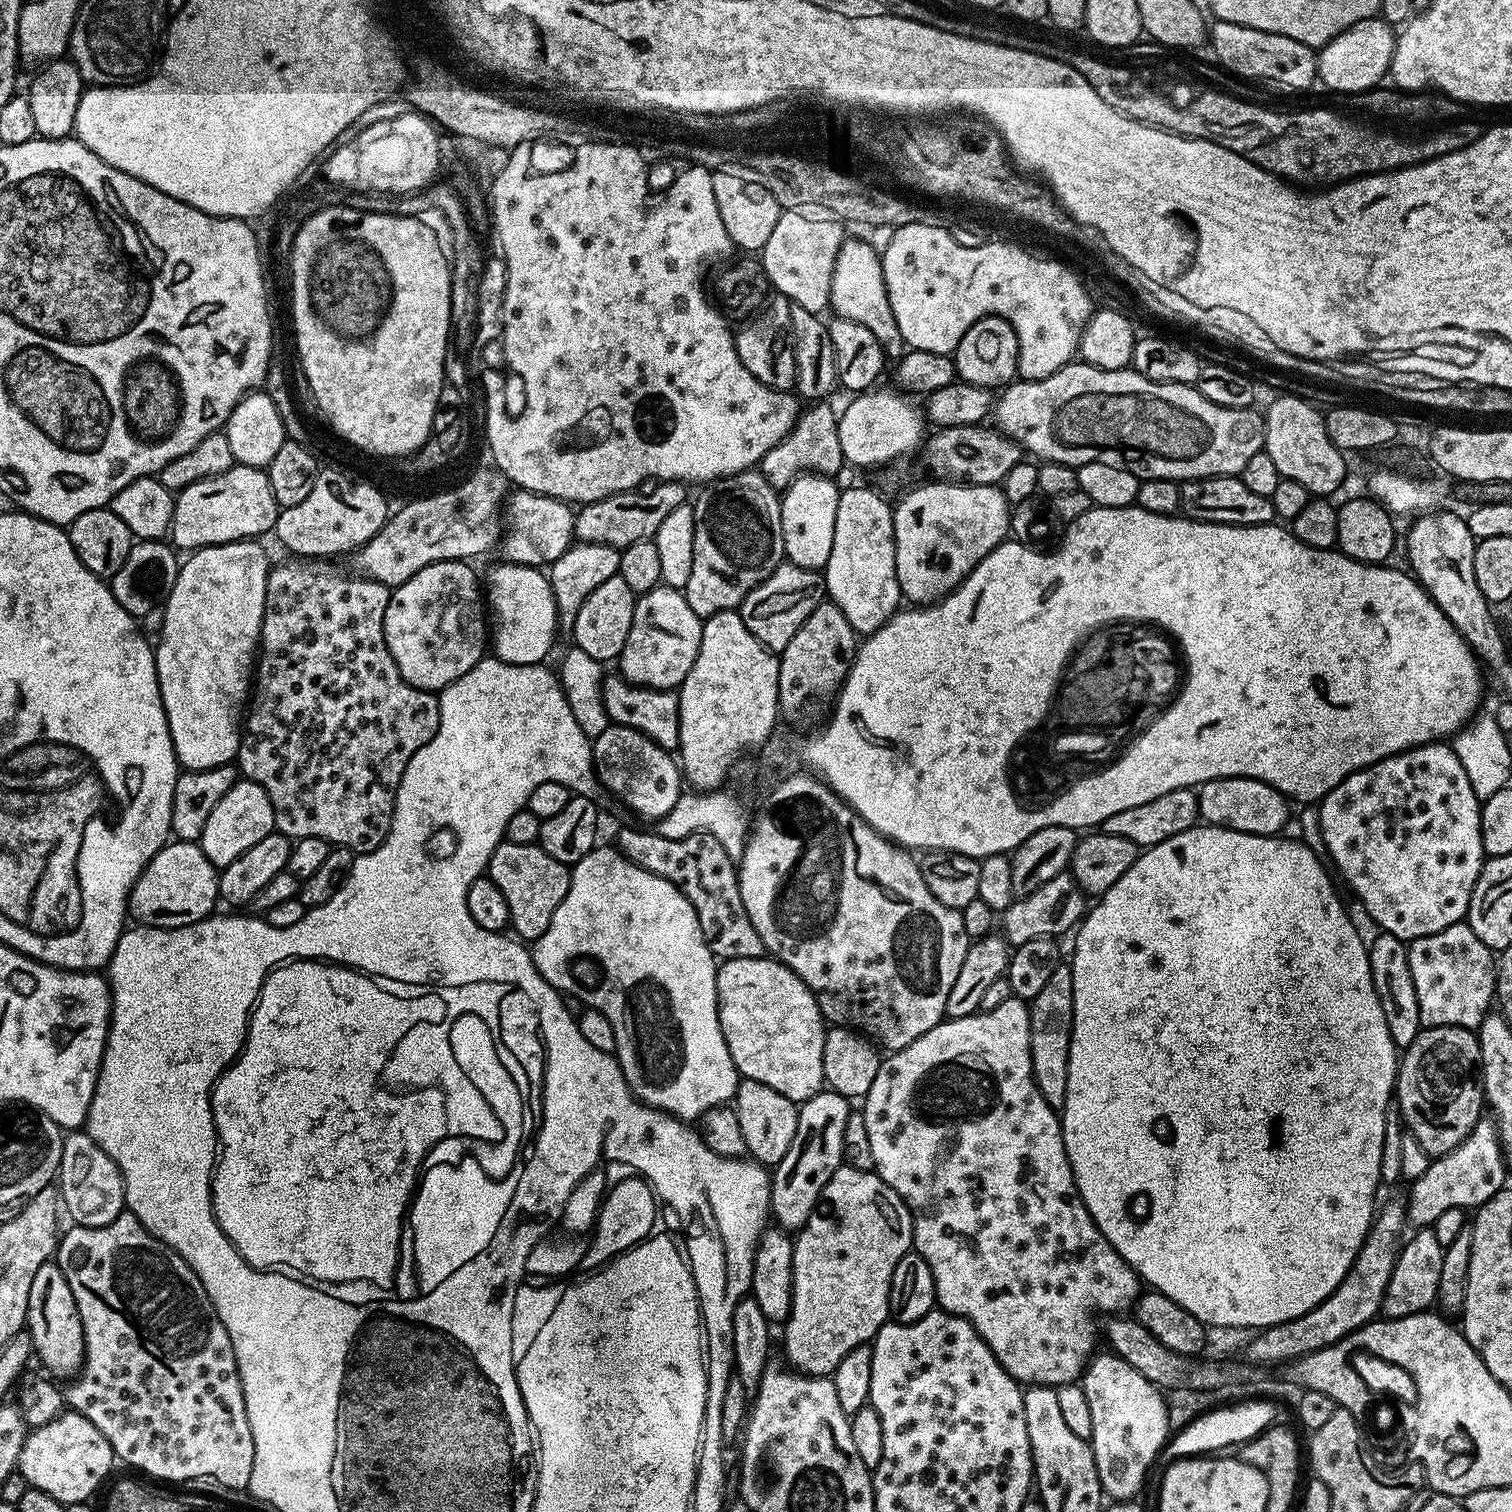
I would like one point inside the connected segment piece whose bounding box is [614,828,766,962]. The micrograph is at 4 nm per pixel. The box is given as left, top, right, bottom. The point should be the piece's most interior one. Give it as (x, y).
(698, 864)

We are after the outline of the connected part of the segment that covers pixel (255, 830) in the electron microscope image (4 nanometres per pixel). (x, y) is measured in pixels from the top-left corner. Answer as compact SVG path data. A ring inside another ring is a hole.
M240 778L234 786L230 786L230 790L226 790L226 794L222 794L218 806L210 810L210 818L206 818L206 826L198 843L208 861L222 870L230 866L234 858L246 854L246 850L250 850L254 842L262 842L262 838L271 834L275 827L274 806L270 806L270 798L266 790L262 790L258 782Z

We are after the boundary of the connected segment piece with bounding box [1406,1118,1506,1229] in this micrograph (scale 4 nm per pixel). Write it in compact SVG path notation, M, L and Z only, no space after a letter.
M1481 1118L1458 1147L1450 1150L1450 1154L1435 1157L1429 1163L1426 1174L1411 1181L1412 1190L1406 1195L1407 1223L1413 1229L1426 1228L1446 1210L1475 1210L1502 1191L1506 1184L1504 1175L1504 1155L1495 1123L1491 1119Z

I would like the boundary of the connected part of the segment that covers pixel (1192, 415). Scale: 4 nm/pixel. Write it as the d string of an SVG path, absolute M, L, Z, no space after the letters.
M1085 362L1067 364L1062 370L1050 374L1050 378L1041 380L1017 379L999 393L994 404L994 424L1001 432L1005 432L1011 440L1020 445L1025 453L1028 452L1040 462L1058 462L1079 466L1086 462L1106 462L1106 466L1118 466L1122 470L1130 470L1130 474L1139 476L1141 480L1150 478L1166 478L1183 482L1185 480L1201 480L1207 476L1239 476L1242 466L1253 454L1258 454L1264 446L1264 416L1252 408L1223 408L1210 402L1191 384L1159 384L1142 374L1133 372L1131 367L1122 369L1100 369Z

